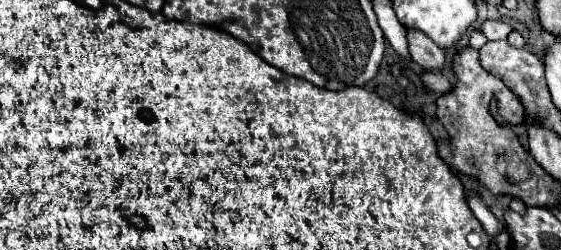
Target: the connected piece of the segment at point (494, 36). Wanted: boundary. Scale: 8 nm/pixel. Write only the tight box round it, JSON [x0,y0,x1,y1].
[481,19,511,41]

